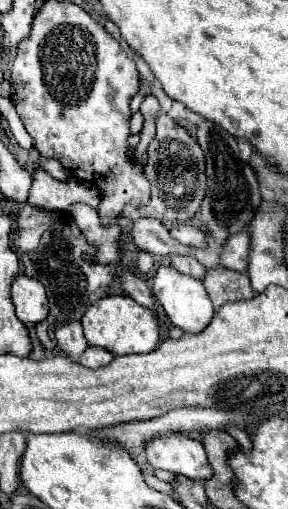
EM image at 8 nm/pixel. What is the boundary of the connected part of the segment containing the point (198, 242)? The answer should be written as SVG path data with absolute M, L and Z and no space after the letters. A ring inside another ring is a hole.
M179 223L171 229L171 235L183 243L183 245L189 245L189 247L207 247L207 231L195 227L195 225L189 225L189 223Z

